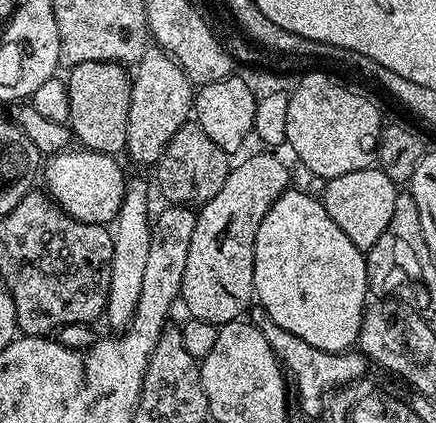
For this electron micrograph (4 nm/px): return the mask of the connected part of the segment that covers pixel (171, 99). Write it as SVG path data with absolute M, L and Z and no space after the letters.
M149 45L135 63L131 81L130 121L126 121L126 155L136 163L155 165L163 157L170 137L174 137L174 133L178 133L178 129L182 129L193 114L194 84L175 59L155 45Z

